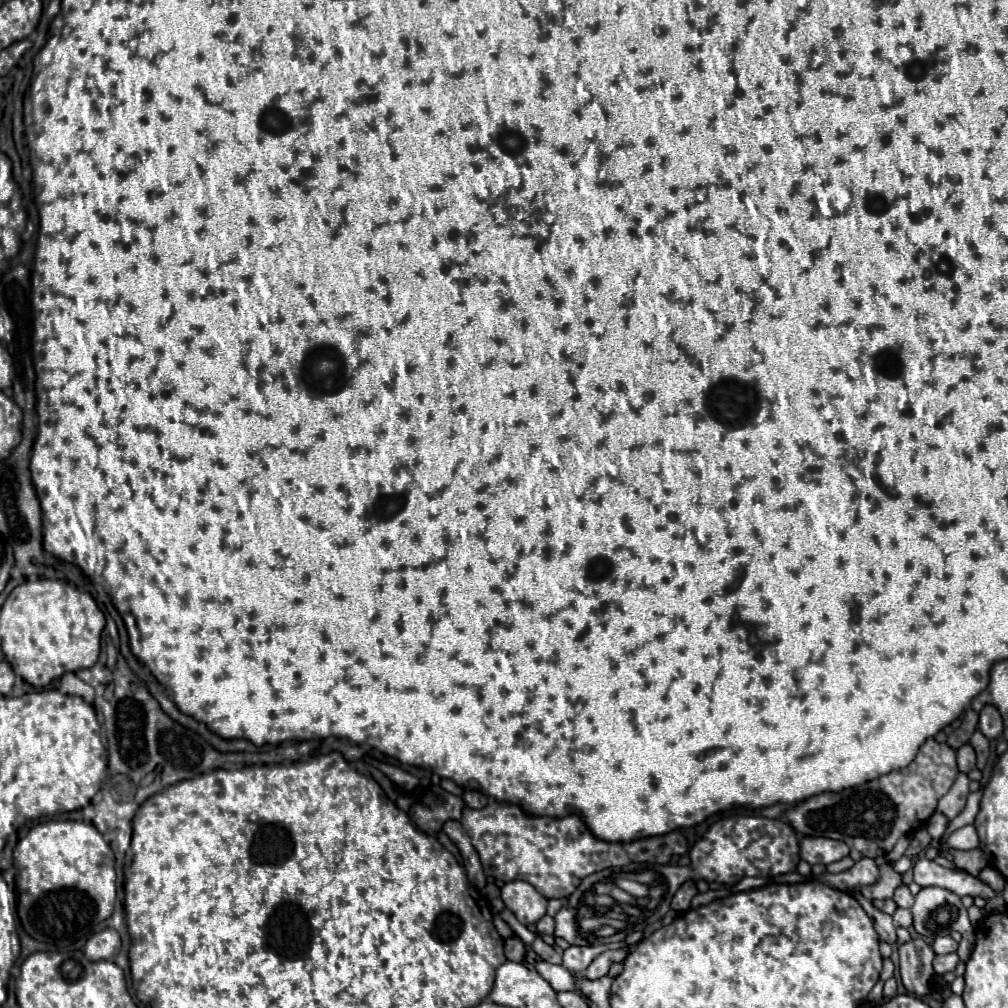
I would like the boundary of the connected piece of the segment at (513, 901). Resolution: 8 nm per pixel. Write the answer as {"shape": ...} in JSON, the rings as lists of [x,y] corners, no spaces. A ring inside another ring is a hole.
{"shape":[[[514,880],[502,886],[502,900],[508,910],[524,924],[536,924],[546,914],[548,900],[538,890],[522,880]]]}

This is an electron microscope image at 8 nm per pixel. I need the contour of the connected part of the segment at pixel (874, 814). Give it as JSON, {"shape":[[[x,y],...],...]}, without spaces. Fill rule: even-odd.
{"shape":[[[928,738],[910,766],[842,792],[816,794],[788,810],[786,816],[798,836],[826,836],[842,840],[848,844],[852,860],[878,858],[888,854],[900,836],[912,834],[936,812],[938,800],[950,790],[956,776],[956,750]]]}

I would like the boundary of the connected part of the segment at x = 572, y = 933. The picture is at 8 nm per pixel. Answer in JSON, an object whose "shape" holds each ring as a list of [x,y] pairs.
{"shape":[[[570,904],[564,906],[564,908],[554,916],[554,920],[556,920],[556,932],[554,932],[556,936],[564,938],[568,944],[574,944],[574,946],[586,946],[586,944],[590,944],[590,942],[582,936],[580,928],[576,928],[576,908],[572,908]]]}

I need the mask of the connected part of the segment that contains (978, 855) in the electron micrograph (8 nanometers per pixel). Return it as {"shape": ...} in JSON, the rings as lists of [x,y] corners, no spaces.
{"shape":[[[980,848],[966,850],[966,852],[962,852],[962,850],[950,850],[950,856],[952,856],[954,864],[960,870],[964,870],[964,872],[968,872],[972,876],[978,876],[980,870],[988,866],[988,860],[986,860],[986,856],[982,854]]]}

